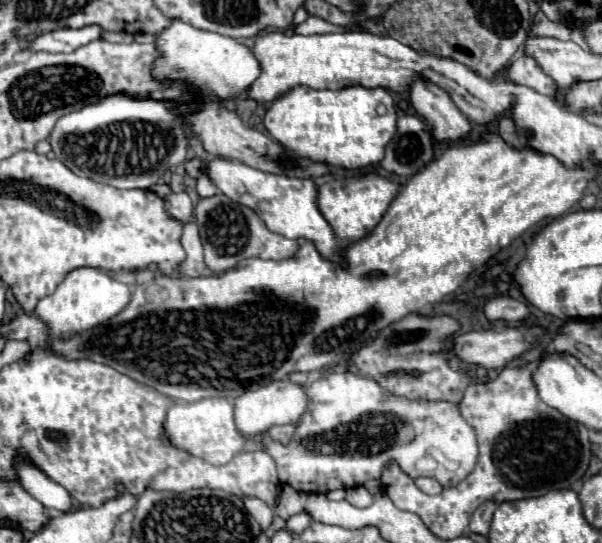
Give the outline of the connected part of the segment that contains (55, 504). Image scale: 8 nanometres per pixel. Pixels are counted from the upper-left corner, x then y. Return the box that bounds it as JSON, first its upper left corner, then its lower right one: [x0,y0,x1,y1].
[16,457,72,513]

